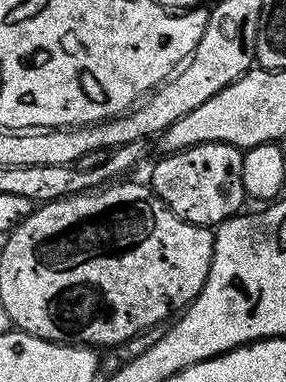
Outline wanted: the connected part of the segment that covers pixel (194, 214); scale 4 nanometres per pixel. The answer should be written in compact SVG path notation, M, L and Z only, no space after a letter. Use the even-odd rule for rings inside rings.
M202 142L188 150L168 153L151 170L149 185L155 195L179 218L195 226L218 227L220 222L244 209L244 151L224 142Z

